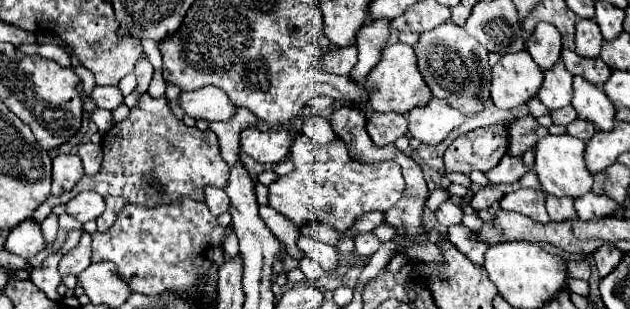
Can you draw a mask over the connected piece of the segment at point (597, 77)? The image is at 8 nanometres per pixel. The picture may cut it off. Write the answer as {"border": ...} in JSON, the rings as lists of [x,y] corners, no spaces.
{"border":[[[562,49],[562,57],[560,59],[562,59],[562,63],[566,65],[566,69],[572,75],[582,75],[594,85],[602,85],[612,73],[612,69],[600,57],[598,59],[588,59],[588,57],[576,55],[570,49]]]}

